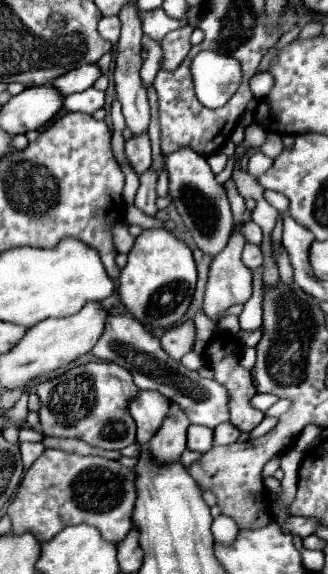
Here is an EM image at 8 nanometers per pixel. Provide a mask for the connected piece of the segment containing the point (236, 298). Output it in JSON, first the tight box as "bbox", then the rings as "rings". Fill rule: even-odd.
{"bbox":[203,234,253,321],"rings":[[[233,234],[229,244],[213,258],[209,268],[209,280],[205,290],[205,302],[203,302],[204,313],[212,320],[217,321],[218,315],[235,304],[245,304],[253,294],[251,284],[251,270],[241,264],[241,252],[243,252],[243,238],[239,234]]]}

